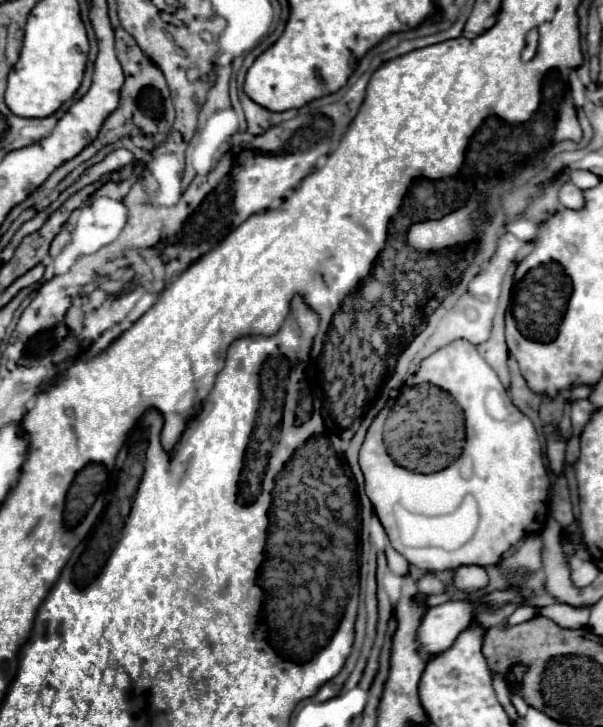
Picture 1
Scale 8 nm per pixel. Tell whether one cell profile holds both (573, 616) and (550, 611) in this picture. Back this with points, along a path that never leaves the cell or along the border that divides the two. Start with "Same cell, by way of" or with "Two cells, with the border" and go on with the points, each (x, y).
Same cell, by way of (561, 617)

